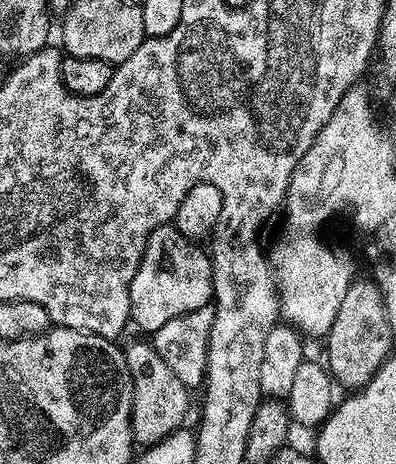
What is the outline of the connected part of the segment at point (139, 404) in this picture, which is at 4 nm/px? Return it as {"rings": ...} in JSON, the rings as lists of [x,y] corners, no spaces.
{"rings":[[[138,340],[135,344],[125,345],[124,353],[126,355],[126,365],[134,383],[132,414],[130,415],[134,443],[138,446],[160,444],[164,438],[168,438],[187,423],[186,415],[190,412],[191,389],[186,388],[184,382],[180,382],[180,378],[176,378],[176,374],[172,374],[172,366],[168,366],[168,362],[164,362],[164,358],[160,358],[160,354],[156,354],[153,343],[146,341],[145,344],[144,341]]]}

